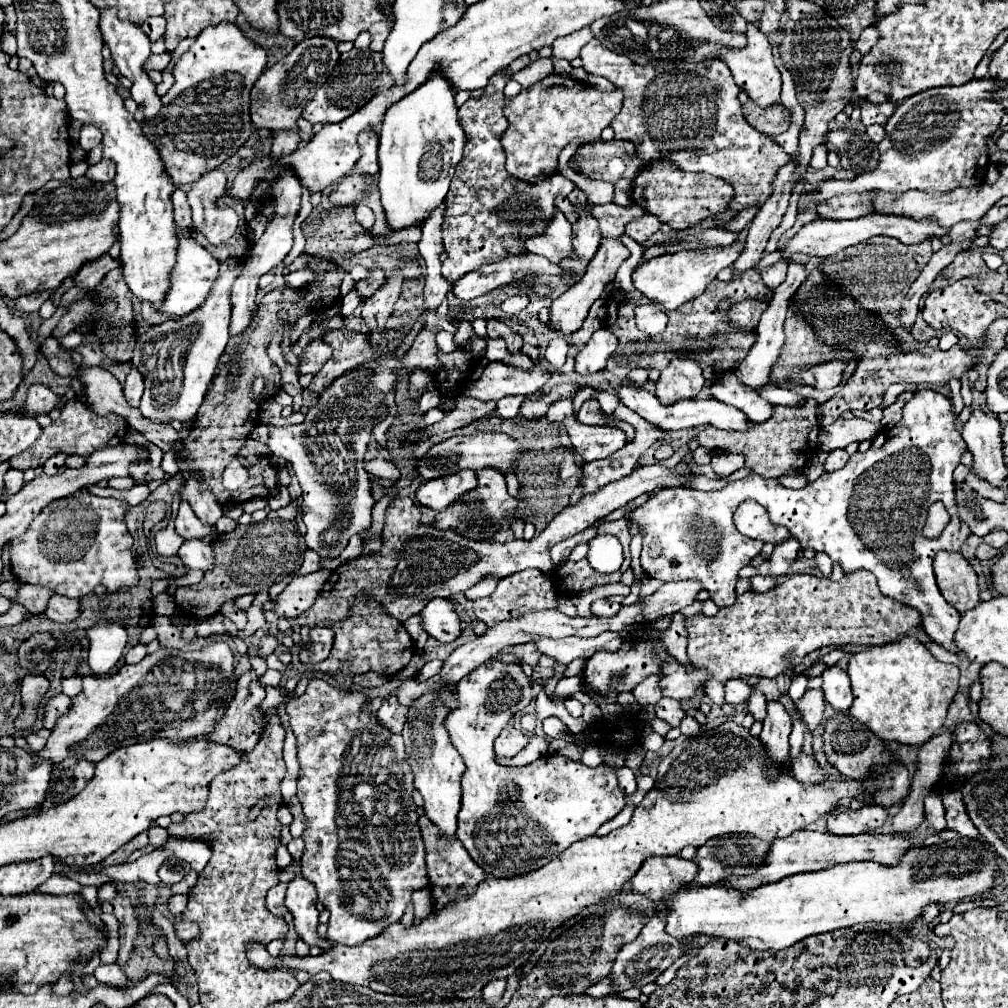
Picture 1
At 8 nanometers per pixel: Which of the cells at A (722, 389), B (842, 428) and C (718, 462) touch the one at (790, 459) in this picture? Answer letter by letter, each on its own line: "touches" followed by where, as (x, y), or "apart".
A: touches (767, 419)
B: touches (817, 439)
C: touches (734, 452)

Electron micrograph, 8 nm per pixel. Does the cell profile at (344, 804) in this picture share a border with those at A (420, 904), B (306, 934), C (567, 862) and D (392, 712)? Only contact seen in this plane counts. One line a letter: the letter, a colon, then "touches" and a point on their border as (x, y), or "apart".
A: touches (413, 891)
B: touches (312, 885)
C: touches (367, 939)
D: touches (386, 726)

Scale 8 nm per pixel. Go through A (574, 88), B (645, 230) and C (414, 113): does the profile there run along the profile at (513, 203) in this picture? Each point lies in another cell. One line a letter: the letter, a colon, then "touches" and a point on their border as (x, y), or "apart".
A: touches (504, 150)
B: apart
C: touches (461, 155)

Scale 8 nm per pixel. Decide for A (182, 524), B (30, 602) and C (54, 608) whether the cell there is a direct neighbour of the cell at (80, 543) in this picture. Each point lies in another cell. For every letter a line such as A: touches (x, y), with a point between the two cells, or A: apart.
A: apart
B: touches (40, 584)
C: touches (68, 596)

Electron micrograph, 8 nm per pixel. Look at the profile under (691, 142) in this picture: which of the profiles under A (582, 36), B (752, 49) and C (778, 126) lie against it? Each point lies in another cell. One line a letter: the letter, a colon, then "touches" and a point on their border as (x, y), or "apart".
A: touches (583, 46)
B: touches (731, 73)
C: touches (750, 124)

